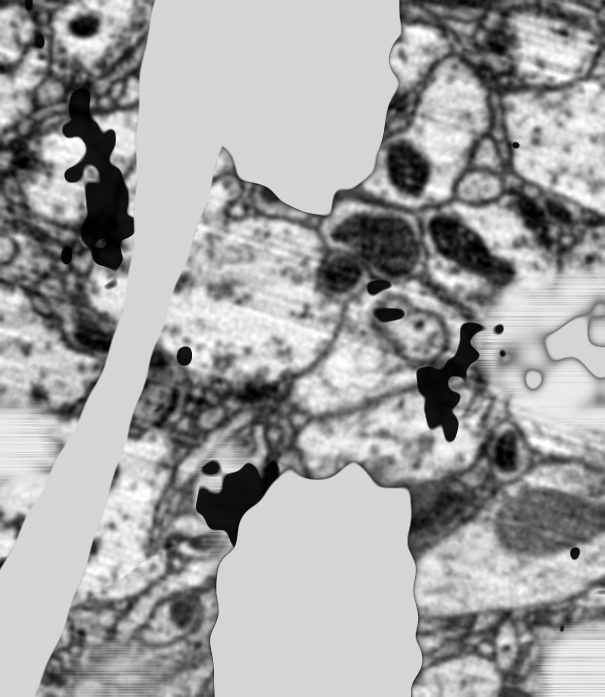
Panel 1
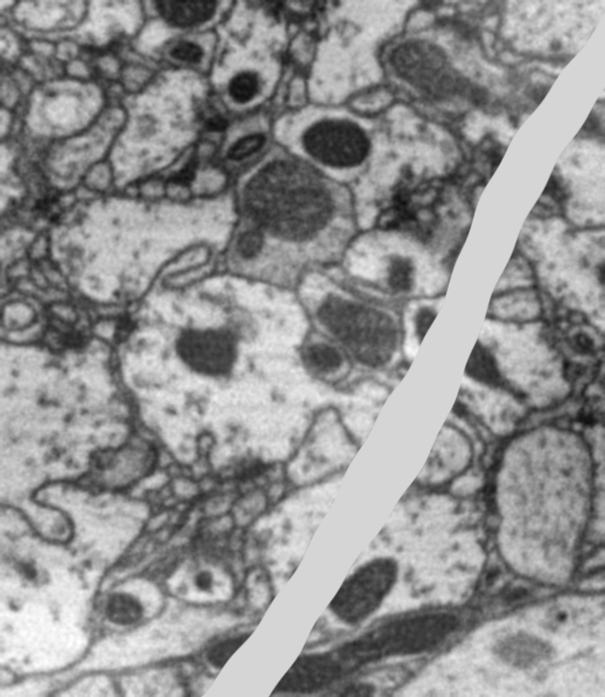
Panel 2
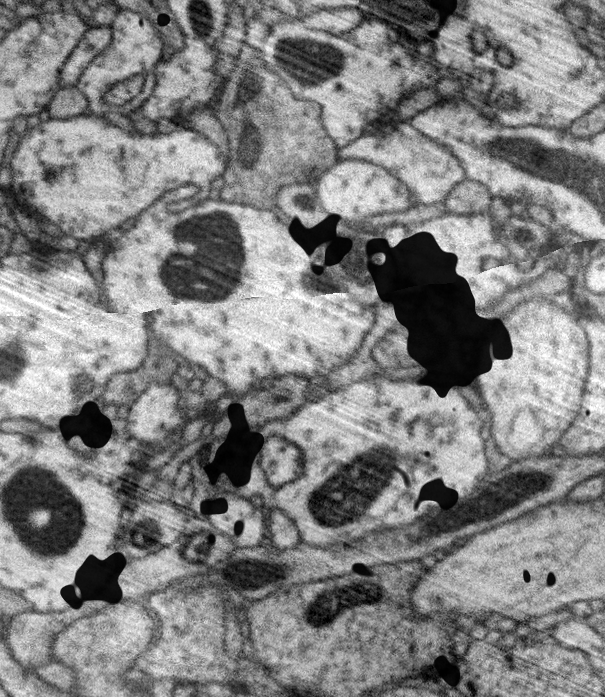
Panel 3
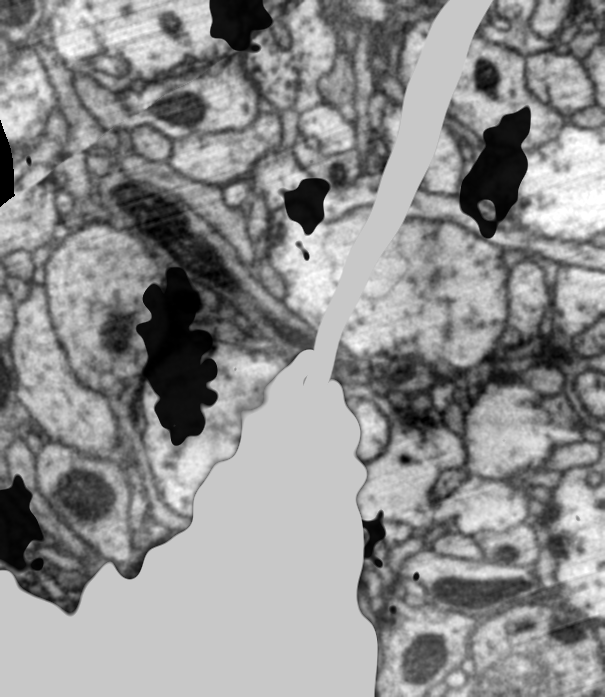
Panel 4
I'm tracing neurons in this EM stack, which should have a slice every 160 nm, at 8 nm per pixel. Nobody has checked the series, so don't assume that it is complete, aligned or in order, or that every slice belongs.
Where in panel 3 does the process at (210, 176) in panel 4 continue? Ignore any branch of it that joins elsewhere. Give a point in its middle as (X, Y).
(429, 171)

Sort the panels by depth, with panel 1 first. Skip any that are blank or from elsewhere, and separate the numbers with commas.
1, 2, 3, 4

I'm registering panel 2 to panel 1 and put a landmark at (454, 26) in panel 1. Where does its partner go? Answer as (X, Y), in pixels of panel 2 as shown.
(472, 127)

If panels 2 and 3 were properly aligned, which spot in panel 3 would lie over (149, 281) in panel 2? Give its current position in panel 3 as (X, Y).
(136, 208)

